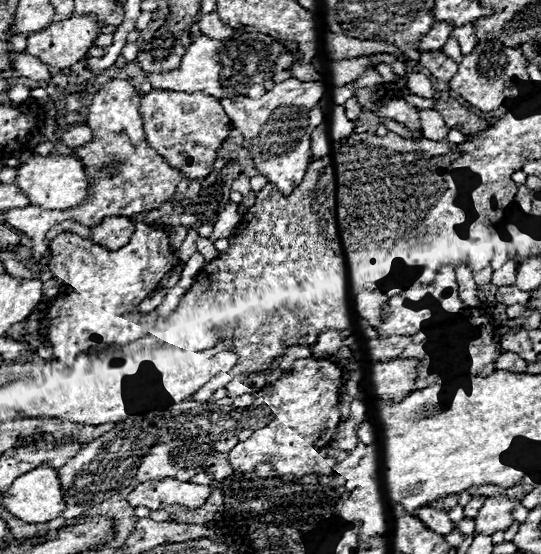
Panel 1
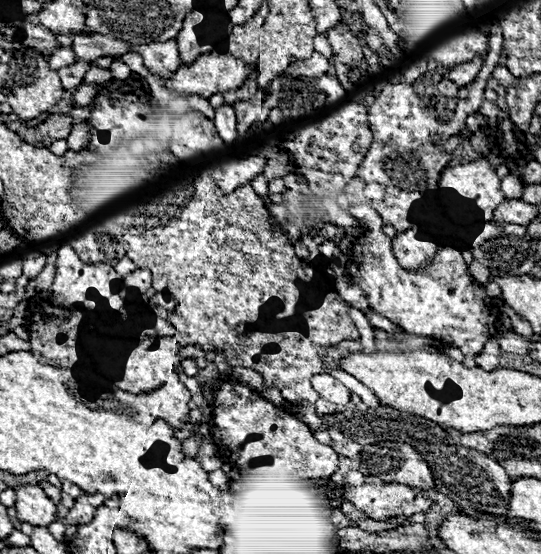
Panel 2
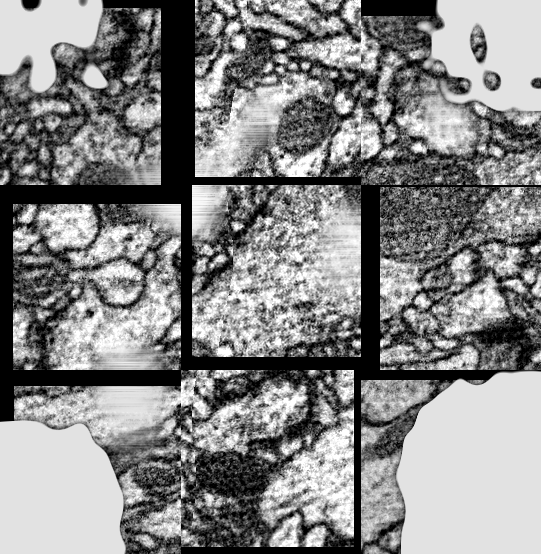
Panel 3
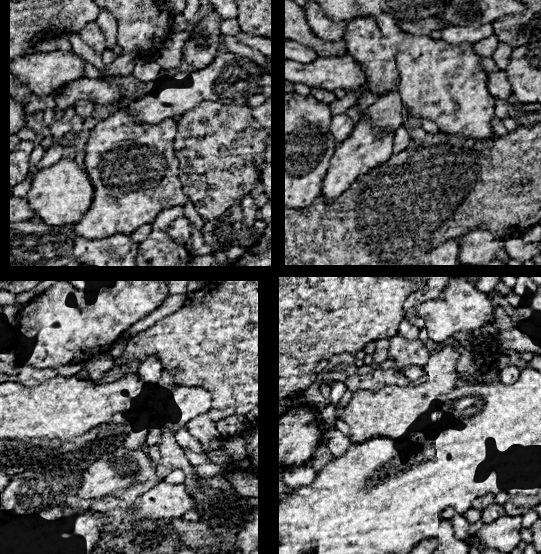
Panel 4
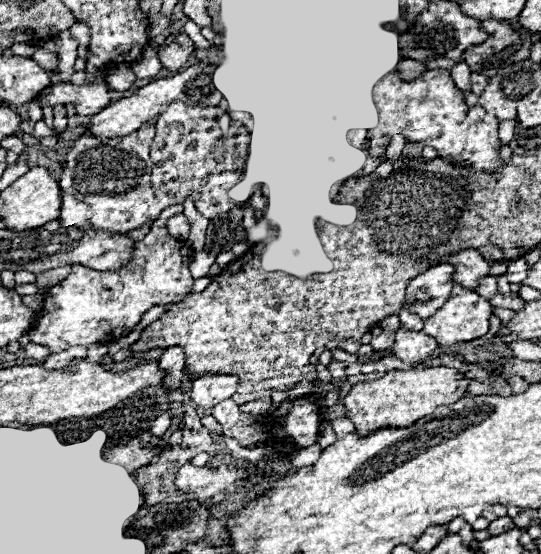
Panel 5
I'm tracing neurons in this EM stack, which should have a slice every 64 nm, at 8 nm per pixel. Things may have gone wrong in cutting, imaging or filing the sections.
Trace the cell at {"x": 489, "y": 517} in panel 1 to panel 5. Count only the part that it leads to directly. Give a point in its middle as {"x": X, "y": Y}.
{"x": 503, "y": 550}

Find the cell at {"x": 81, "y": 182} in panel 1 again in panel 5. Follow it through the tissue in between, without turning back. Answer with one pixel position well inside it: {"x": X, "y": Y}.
{"x": 34, "y": 200}

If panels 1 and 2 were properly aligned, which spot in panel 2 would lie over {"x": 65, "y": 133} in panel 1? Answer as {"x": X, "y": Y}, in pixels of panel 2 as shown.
{"x": 448, "y": 140}

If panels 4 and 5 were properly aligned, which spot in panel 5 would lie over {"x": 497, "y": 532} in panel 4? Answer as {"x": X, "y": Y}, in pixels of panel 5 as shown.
{"x": 505, "y": 540}

